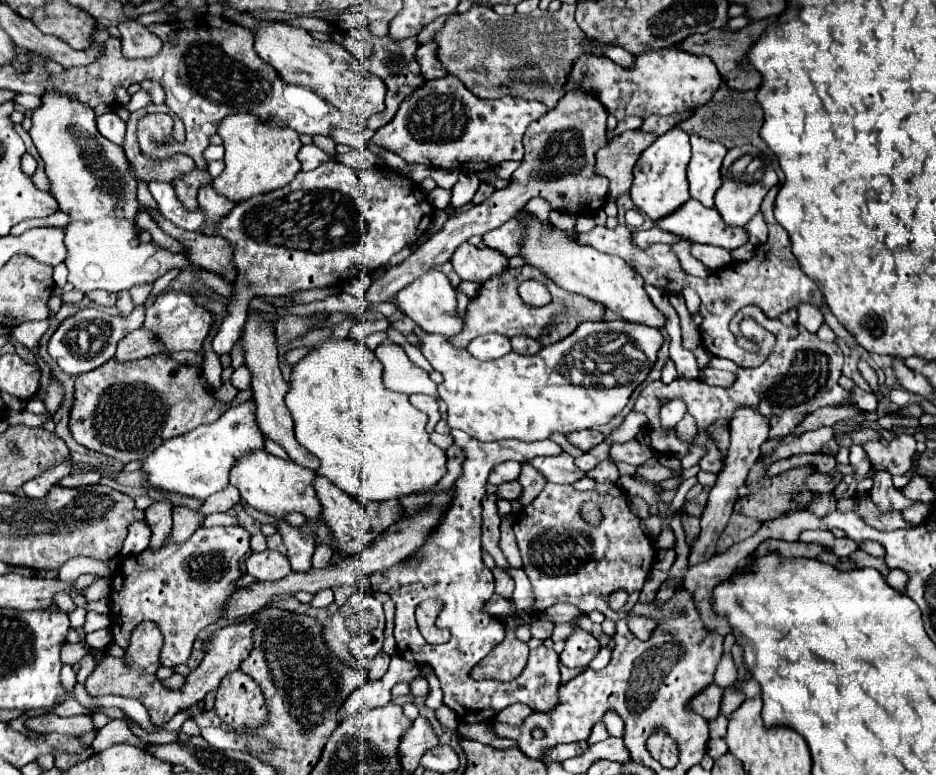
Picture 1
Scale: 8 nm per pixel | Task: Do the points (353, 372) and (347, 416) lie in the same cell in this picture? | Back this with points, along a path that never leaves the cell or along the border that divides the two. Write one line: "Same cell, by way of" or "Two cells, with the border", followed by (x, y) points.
Same cell, by way of (352, 413)

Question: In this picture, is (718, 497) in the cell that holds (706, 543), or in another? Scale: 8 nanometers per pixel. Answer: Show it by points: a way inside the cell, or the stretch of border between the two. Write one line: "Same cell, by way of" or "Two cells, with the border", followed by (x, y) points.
Same cell, by way of (716, 520)

